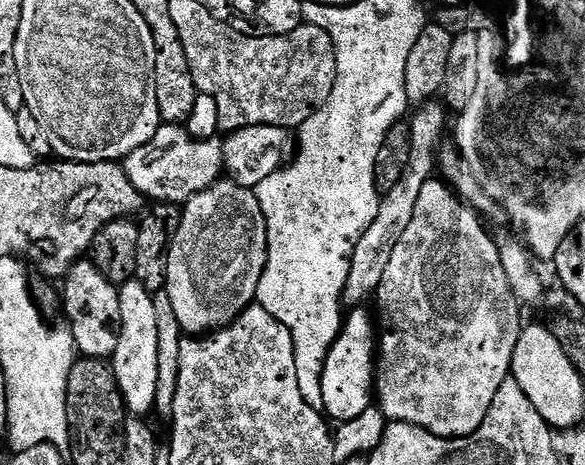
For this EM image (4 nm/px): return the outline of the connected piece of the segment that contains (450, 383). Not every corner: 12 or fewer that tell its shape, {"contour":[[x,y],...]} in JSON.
{"contour":[[436,177],[378,285],[374,399],[464,441],[522,307]]}

